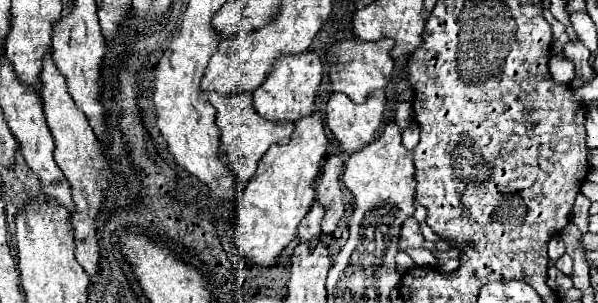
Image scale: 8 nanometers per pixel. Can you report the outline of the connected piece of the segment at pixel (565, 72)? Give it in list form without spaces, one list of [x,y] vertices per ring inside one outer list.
[[[552,49],[550,51],[550,73],[556,83],[568,85],[574,79],[574,65],[570,61],[566,61],[562,51]]]

